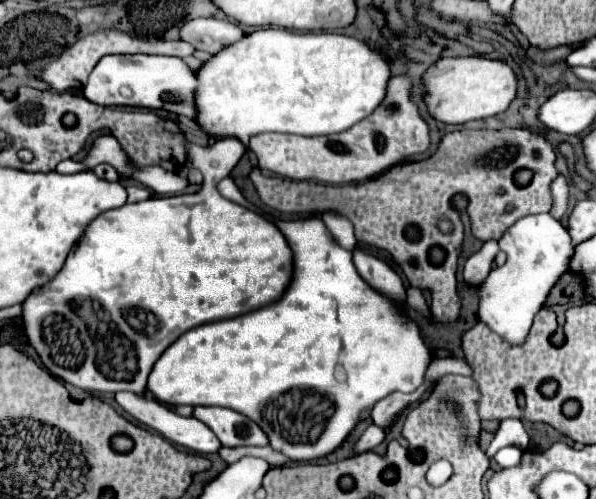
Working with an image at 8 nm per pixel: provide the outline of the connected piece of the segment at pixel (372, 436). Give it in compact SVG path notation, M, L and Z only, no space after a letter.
M371 424L363 434L361 438L353 444L353 454L363 454L367 450L373 450L377 444L381 444L385 440L385 430Z

